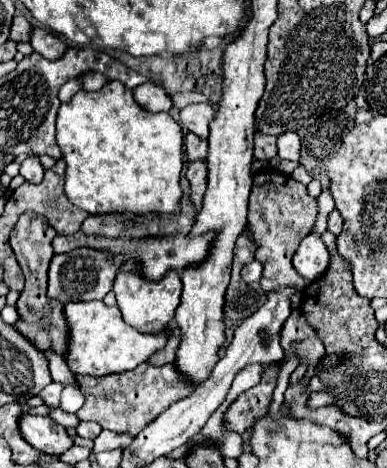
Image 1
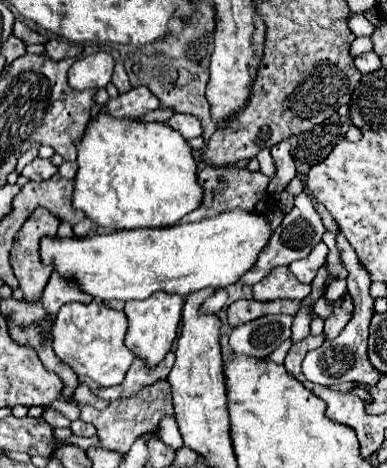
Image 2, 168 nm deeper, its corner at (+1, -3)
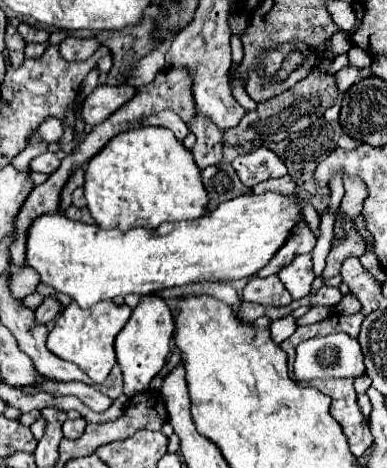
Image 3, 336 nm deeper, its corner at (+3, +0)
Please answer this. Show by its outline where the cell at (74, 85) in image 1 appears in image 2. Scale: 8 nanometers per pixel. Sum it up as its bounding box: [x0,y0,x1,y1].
[68,52,114,90]

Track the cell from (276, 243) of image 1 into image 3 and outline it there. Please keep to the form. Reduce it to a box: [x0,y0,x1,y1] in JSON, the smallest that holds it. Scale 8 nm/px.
[244,275,292,307]

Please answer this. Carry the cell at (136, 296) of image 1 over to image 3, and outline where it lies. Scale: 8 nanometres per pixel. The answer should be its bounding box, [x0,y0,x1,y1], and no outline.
[114,295,174,399]

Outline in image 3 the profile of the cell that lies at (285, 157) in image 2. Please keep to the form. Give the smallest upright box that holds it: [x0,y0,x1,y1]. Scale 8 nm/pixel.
[232,147,288,187]

